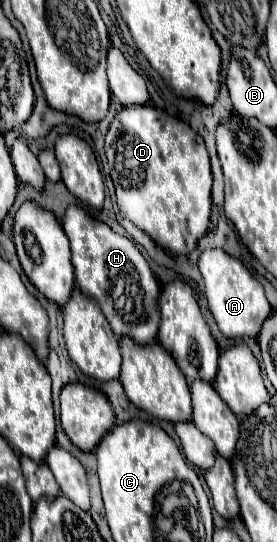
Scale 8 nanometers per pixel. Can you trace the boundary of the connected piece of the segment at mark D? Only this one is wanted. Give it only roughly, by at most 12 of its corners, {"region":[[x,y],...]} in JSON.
{"region":[[151,105],[105,153],[121,215],[171,257],[211,215],[205,141]]}

